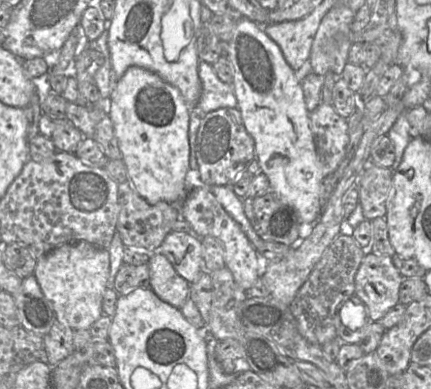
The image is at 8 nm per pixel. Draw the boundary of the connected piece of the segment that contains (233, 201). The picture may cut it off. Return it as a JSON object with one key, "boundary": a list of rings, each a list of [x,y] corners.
{"boundary":[[[210,186],[210,191],[221,204],[226,213],[241,227],[253,247],[258,253],[264,253],[264,242],[253,229],[246,217],[243,208],[243,200],[236,196],[231,186]]]}

